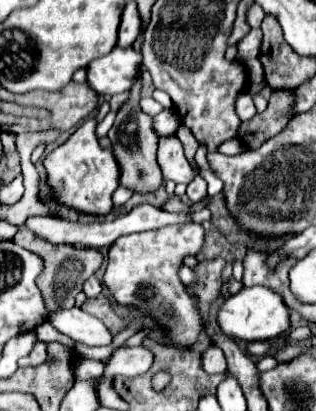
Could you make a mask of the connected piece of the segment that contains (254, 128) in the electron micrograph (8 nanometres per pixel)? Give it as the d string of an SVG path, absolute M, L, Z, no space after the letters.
M280 90L274 92L268 100L268 108L264 112L258 112L254 118L244 120L240 124L240 132L236 132L236 138L242 142L246 150L254 150L264 140L276 136L288 122L288 112L292 108L292 98L290 92Z

